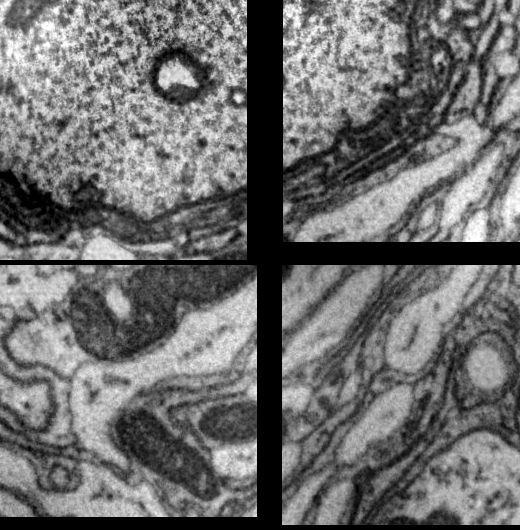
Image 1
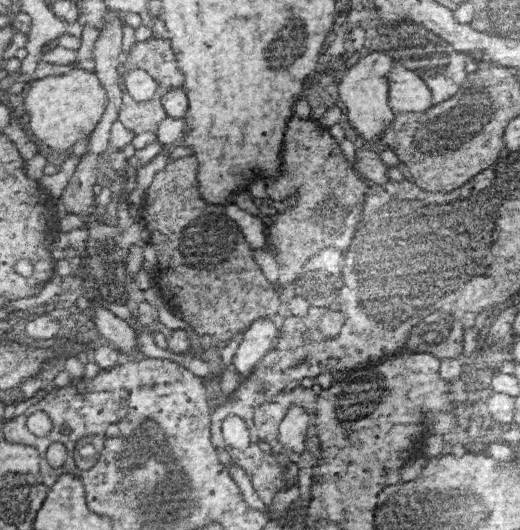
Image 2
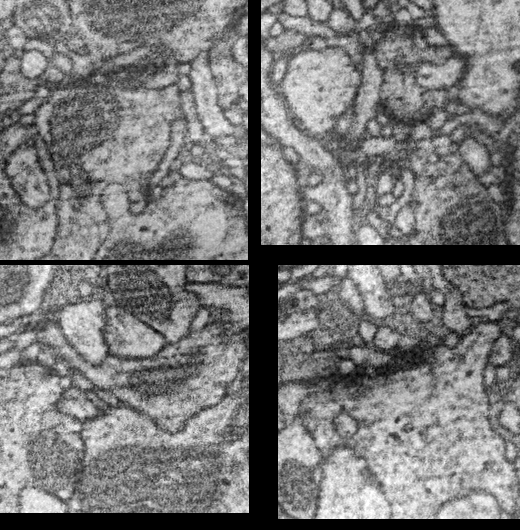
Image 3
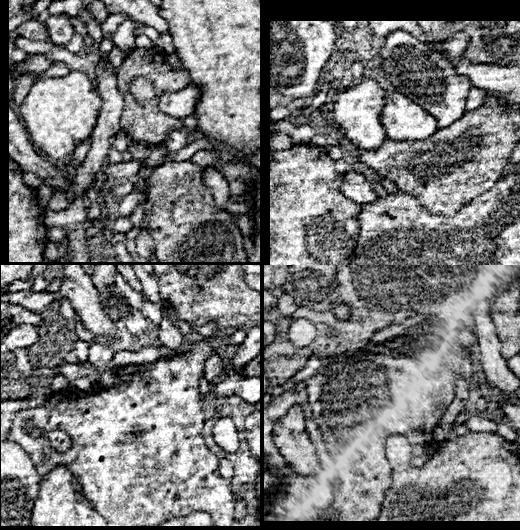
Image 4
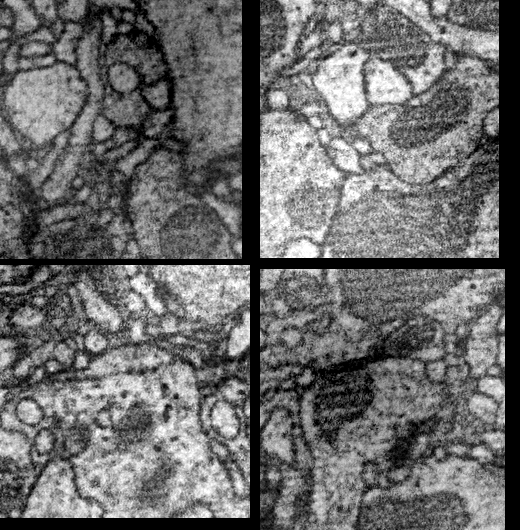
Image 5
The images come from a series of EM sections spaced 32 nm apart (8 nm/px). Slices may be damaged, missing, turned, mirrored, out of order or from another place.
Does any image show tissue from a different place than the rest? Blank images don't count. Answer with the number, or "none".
1

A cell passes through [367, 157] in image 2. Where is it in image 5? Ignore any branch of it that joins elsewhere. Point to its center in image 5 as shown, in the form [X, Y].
[345, 155]

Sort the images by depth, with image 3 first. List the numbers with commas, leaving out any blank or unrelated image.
3, 4, 5, 2

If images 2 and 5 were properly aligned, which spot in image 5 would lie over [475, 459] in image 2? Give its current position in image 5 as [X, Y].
[459, 462]

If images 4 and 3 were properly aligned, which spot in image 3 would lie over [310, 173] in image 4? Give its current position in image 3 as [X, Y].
[36, 391]

